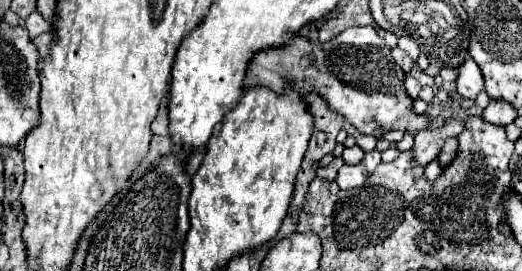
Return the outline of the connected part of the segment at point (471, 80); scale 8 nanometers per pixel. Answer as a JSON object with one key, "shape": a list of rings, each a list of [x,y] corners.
{"shape":[[[467,58],[459,68],[457,68],[457,92],[465,98],[477,98],[481,90],[485,90],[485,80],[475,64],[473,58]]]}

